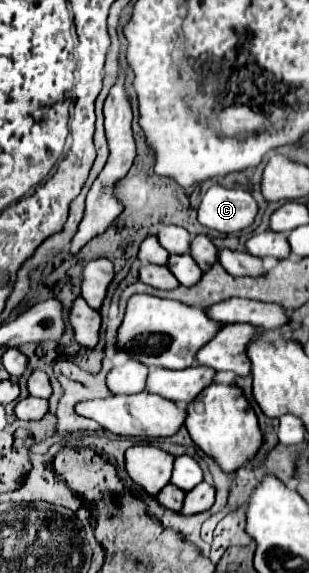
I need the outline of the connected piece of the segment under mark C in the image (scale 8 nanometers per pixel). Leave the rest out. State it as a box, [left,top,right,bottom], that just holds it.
[198,184,258,234]

